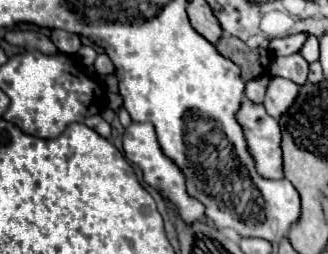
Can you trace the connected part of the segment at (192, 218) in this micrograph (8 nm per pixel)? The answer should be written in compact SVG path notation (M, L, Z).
M131 122L127 128L125 128L125 134L123 134L123 152L125 152L125 158L131 160L133 164L137 164L143 172L143 180L159 190L167 202L173 206L173 210L177 212L177 216L183 220L183 224L191 226L195 222L207 222L207 214L205 214L205 206L193 198L189 192L187 192L187 184L185 184L185 174L183 170L163 154L159 142L157 142L157 136L155 136L155 128L149 124L149 122Z

